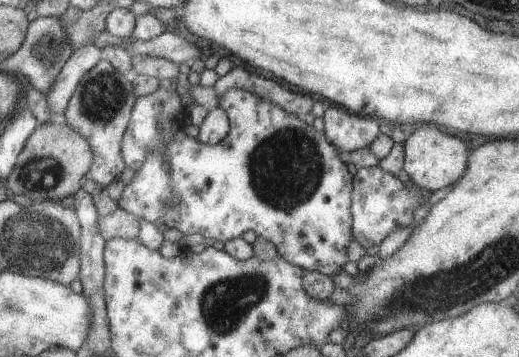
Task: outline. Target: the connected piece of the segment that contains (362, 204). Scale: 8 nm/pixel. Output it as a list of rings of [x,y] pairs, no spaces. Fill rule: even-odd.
[[[369,166],[357,169],[353,175],[351,193],[351,216],[353,239],[368,249],[379,246],[392,231],[405,228],[410,231],[417,218],[414,211],[420,205],[429,206],[432,199],[427,198],[427,191],[416,186],[410,189],[393,173],[380,166]]]

